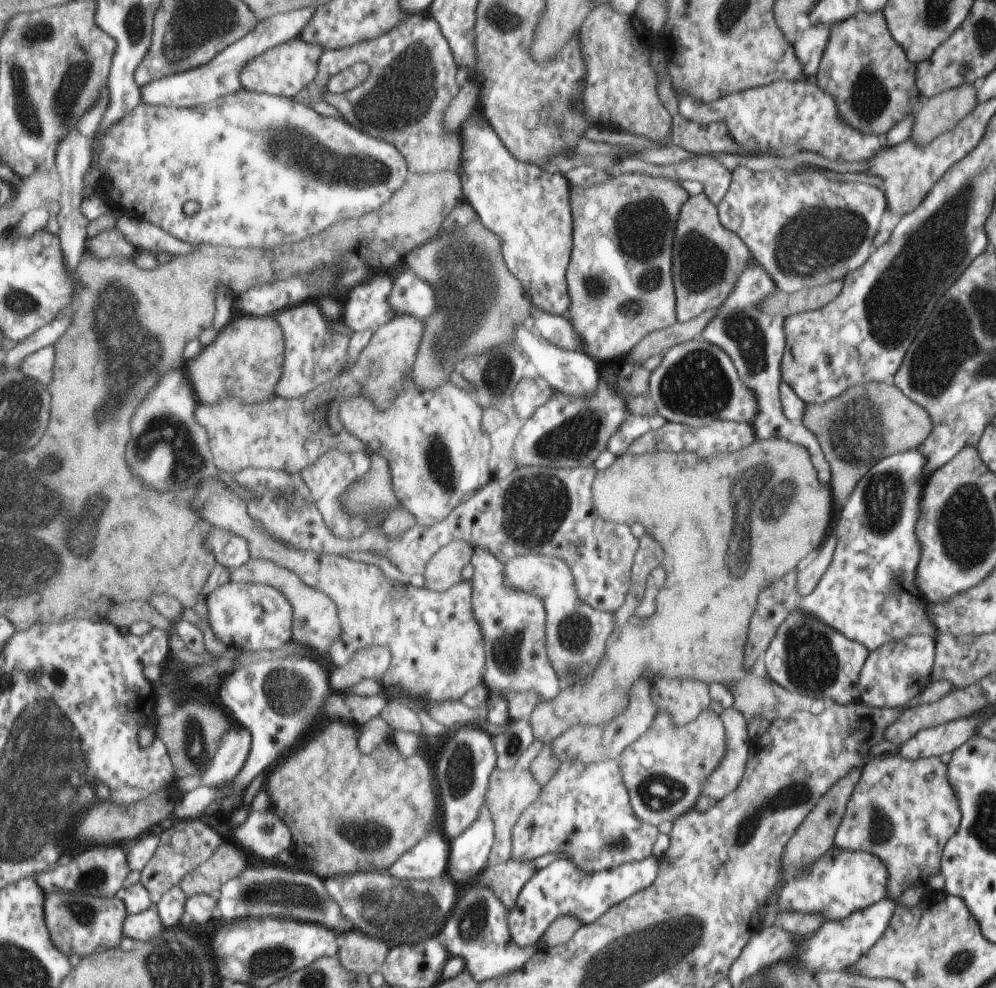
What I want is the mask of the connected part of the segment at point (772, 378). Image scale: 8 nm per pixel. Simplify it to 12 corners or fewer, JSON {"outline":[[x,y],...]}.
{"outline":[[753,260],[701,334],[756,394],[756,438],[802,444],[830,485],[820,442],[781,405],[785,314]]}

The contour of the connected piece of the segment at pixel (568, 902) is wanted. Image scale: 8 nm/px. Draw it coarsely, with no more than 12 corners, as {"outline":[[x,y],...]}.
{"outline":[[653,855],[586,874],[559,857],[522,887],[508,916],[520,948],[558,916],[582,926],[654,884]]}

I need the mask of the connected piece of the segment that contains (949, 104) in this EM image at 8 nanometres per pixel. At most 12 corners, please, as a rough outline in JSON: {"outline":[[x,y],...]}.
{"outline":[[977,85],[919,99],[910,140],[924,148],[978,104]]}

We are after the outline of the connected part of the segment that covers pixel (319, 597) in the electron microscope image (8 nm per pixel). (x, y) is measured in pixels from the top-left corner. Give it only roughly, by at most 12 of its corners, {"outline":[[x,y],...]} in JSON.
{"outline":[[252,558],[232,581],[275,586],[294,608],[292,641],[331,658],[339,606],[296,572]]}

